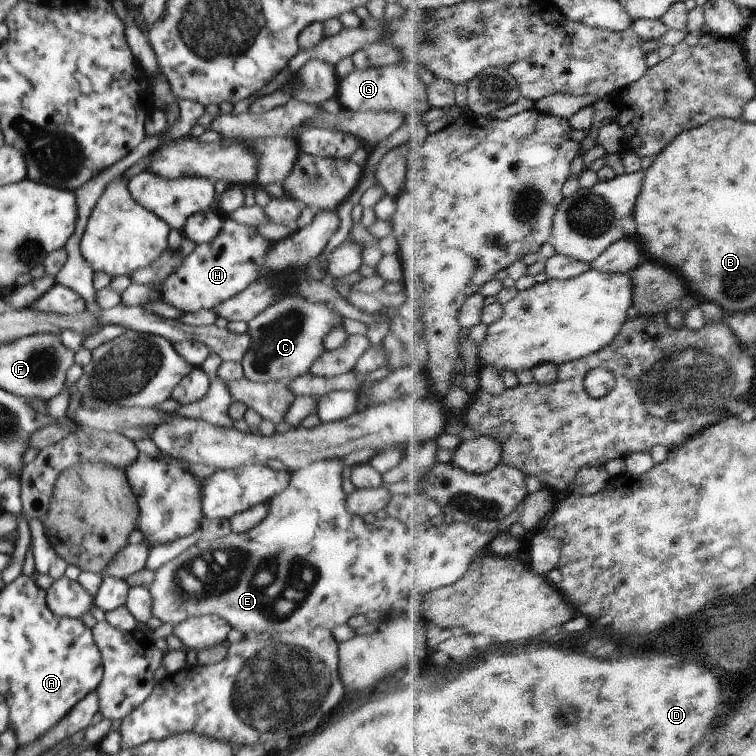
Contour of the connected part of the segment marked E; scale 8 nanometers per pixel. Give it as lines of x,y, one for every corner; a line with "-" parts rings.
341,457
324,458
324,460
318,460
309,466
292,471
286,488
280,494
276,494
270,500
266,500
269,511
260,524
246,532
240,532
240,534
231,532
228,536
223,536
222,538
203,537
196,544
192,544
190,548
184,550
182,554
176,556
171,562
160,566
158,570
153,572
154,579
148,586
152,596
152,616
161,620
162,623
169,623
176,627
180,622
191,617
215,615
226,620
231,629
236,629
238,632
244,633
244,635
252,632
287,634
297,629
314,629
317,627
332,631
336,626
348,622
352,616
366,615
367,612
372,611
383,612
385,619
390,614
398,611
403,603
407,603
412,599
420,600
422,597
428,596
432,591
438,591
439,588
456,584
460,579
463,579
464,576
467,576
468,570
475,563
475,560
482,557
481,551
486,546
491,545
498,536
494,532
482,532
478,526
474,526
470,522
441,523
440,521
432,522
416,518
406,519
400,513
397,513
395,509
388,511
386,514
380,514
372,524
366,524
362,517
348,512
348,508
346,508
347,495
342,490
343,468
344,464

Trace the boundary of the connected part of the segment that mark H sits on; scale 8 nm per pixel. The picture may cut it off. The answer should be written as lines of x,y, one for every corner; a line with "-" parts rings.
225,216
222,228
214,240
208,244
198,244
192,254
184,258
178,270
166,278
166,284
161,290
163,302
184,313
216,308
261,278
260,266
264,264
264,258
272,245
257,229

